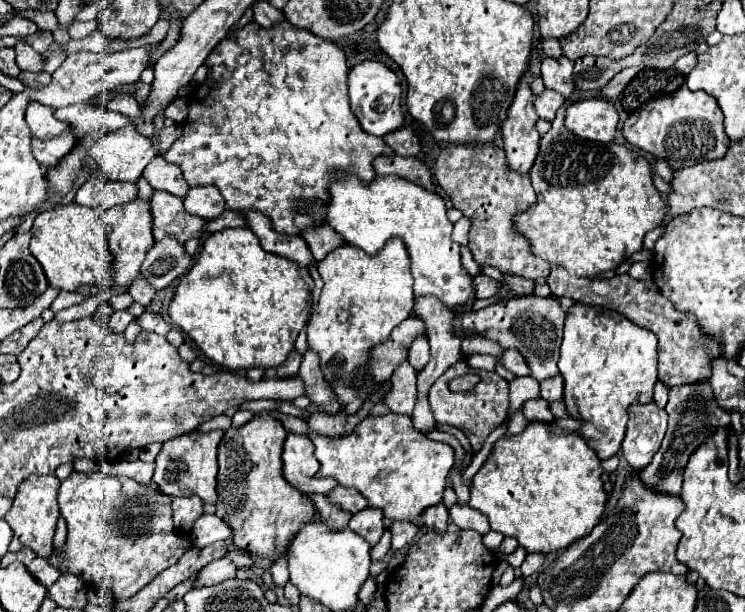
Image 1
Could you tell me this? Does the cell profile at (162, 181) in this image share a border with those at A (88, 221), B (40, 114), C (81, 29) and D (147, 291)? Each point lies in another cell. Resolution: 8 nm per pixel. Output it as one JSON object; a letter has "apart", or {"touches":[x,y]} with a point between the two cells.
{"A":"apart","B":"apart","C":"apart","D":"apart"}

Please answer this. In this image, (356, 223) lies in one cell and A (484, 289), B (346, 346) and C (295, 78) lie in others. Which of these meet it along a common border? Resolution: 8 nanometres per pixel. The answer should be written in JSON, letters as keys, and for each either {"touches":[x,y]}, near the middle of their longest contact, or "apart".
{"A":{"touches":[473,289]},"B":{"touches":[380,251]},"C":{"touches":[331,180]}}

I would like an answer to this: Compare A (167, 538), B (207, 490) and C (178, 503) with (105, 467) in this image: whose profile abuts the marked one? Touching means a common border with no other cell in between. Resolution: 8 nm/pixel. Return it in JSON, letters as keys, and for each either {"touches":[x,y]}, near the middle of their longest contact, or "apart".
{"A":{"touches":[107,474]},"B":{"touches":[154,472]},"C":"apart"}

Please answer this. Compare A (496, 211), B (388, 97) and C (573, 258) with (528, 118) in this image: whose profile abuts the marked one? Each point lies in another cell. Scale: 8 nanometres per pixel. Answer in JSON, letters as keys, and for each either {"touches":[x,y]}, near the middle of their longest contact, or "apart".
{"A":{"touches":[508,163]},"B":"apart","C":{"touches":[536,154]}}

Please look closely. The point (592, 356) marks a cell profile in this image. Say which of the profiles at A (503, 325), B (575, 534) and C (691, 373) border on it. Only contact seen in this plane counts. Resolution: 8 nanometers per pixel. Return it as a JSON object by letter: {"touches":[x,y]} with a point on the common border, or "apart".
{"A":{"touches":[560,344]},"B":{"touches":[589,446]},"C":{"touches":[634,324]}}

